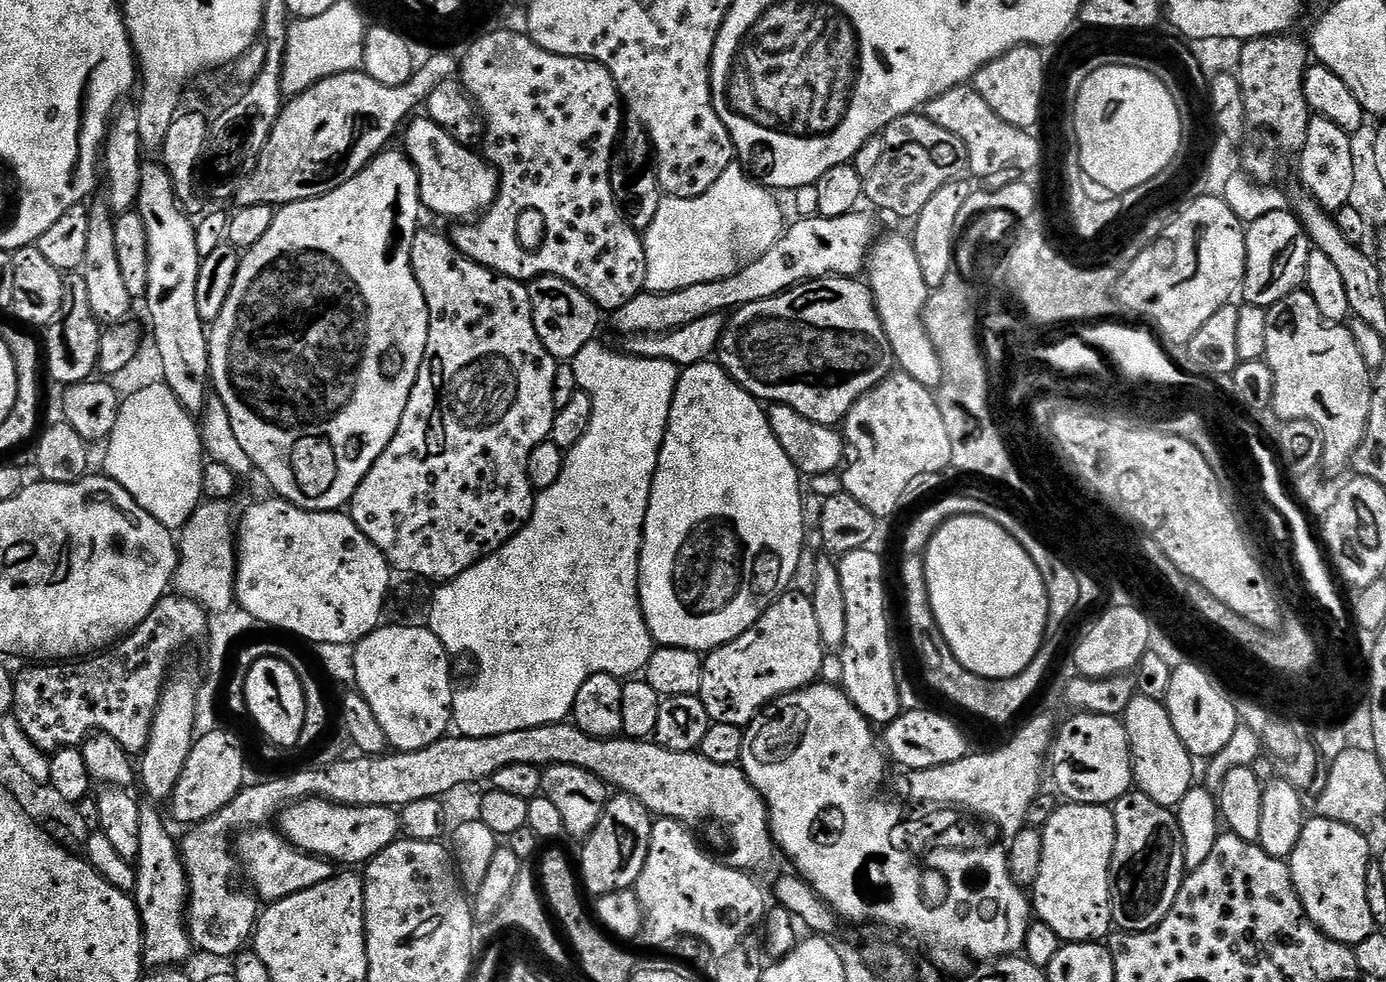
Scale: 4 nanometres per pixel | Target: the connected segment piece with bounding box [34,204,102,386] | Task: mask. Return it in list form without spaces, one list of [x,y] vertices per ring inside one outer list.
[[[84,204],[74,206],[46,230],[36,241],[34,247],[42,250],[43,256],[57,270],[65,275],[62,286],[62,310],[52,319],[46,329],[46,372],[60,383],[60,386],[81,384],[84,380],[93,379],[97,371],[98,346],[102,325],[97,320],[94,310],[90,310],[90,294],[86,290],[86,278],[83,274],[71,276],[71,272],[79,273],[86,258],[86,245],[90,243],[90,218],[88,208]]]

